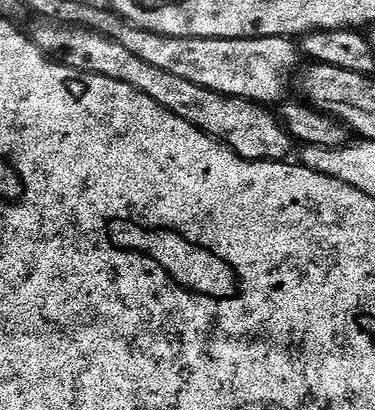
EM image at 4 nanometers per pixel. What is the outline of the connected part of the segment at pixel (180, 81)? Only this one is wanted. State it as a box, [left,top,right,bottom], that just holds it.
[29,22,293,162]

